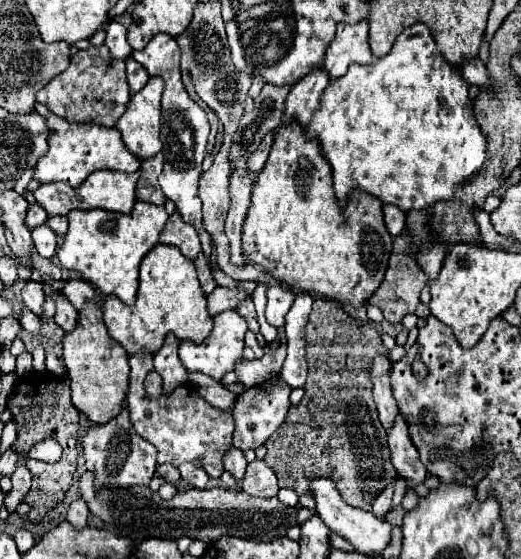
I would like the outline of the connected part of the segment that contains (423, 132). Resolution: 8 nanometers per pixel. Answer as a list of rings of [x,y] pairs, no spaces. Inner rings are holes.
[[[424,23],[408,27],[386,57],[370,65],[350,65],[344,77],[330,81],[322,93],[318,113],[310,119],[306,137],[318,139],[320,151],[332,167],[340,207],[346,207],[348,195],[360,189],[402,211],[426,209],[438,201],[454,199],[454,187],[472,177],[486,159],[486,137],[474,119],[468,83],[438,51]]]

